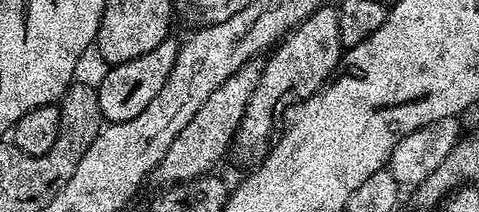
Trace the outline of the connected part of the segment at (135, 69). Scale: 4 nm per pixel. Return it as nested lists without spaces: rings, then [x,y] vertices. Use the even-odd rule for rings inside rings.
[[[169,36],[162,40],[162,44],[158,44],[158,48],[146,52],[146,56],[138,56],[138,60],[126,60],[117,66],[108,66],[96,86],[101,119],[105,123],[121,122],[134,120],[134,116],[141,114],[154,101],[154,96],[158,96],[162,84],[166,84],[166,76],[170,76],[180,48],[181,43]]]

